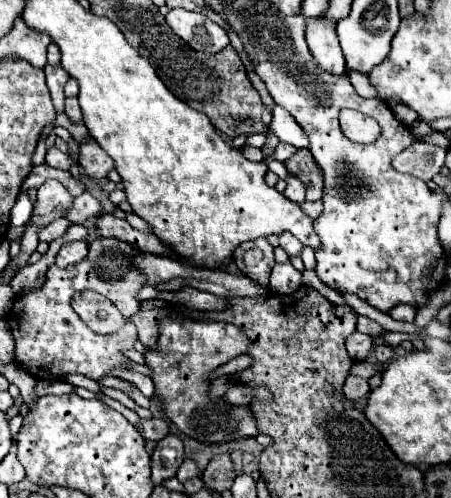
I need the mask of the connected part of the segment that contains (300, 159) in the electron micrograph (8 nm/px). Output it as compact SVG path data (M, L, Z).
M299 148L287 162L287 172L295 178L299 178L307 186L307 200L319 200L317 190L321 192L321 170L317 170L317 164L313 162L313 156L309 156L307 148Z

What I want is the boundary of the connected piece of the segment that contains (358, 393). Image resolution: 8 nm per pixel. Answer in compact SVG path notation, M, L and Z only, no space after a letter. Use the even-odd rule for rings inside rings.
M347 374L345 386L343 386L343 392L345 392L347 398L361 400L363 396L367 396L369 390L371 390L371 388L369 388L369 382L367 382L367 380L363 380L363 378L355 376L355 374Z

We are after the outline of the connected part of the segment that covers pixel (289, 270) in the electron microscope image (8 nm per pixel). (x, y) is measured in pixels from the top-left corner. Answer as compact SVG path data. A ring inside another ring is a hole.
M289 262L287 264L275 264L271 272L269 288L277 294L293 294L301 286L301 272L295 270Z

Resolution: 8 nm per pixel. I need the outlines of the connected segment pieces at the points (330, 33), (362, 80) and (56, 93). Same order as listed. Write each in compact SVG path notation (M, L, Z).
M317 18L307 20L307 44L315 64L331 74L345 74L345 58L335 34L335 26L327 22L317 22Z
M349 70L347 76L349 76L349 82L353 84L353 88L357 90L359 96L363 96L363 98L375 98L377 96L377 92L369 86L369 78L365 74L355 72L355 70Z
M45 66L45 76L47 76L47 86L53 98L53 106L55 112L63 112L63 104L65 104L65 94L63 94L63 86L69 80L69 74L65 74L65 70L61 66Z

